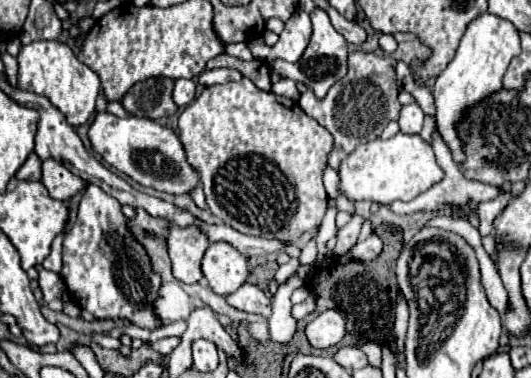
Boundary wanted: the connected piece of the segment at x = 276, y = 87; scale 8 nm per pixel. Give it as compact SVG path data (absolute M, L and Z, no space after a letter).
M282 78L282 80L274 82L272 84L272 92L278 94L278 96L286 96L290 100L298 100L298 96L300 96L300 92L296 88L296 82L294 80L288 80L288 78Z

